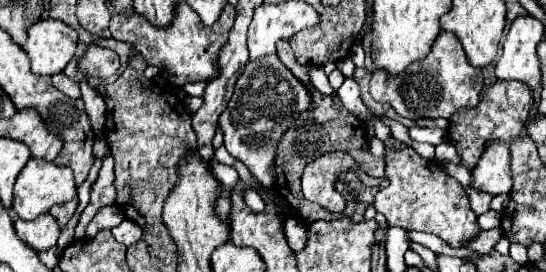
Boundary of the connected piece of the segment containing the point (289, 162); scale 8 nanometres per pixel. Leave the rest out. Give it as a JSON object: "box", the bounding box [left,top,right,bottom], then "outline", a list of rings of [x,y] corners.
{"box":[276,40,384,222],"outline":[[[282,40],[278,44],[278,58],[284,62],[284,66],[290,68],[290,72],[294,76],[298,76],[302,82],[306,82],[306,86],[310,86],[310,90],[314,92],[314,108],[308,110],[306,114],[302,114],[302,118],[298,118],[298,122],[292,124],[292,128],[286,132],[286,138],[282,138],[282,142],[278,144],[278,150],[276,150],[276,186],[286,190],[286,196],[288,200],[294,202],[294,206],[300,210],[300,216],[308,222],[312,220],[328,220],[330,218],[330,212],[320,208],[318,204],[312,204],[310,200],[306,200],[300,192],[300,172],[302,172],[302,166],[306,162],[310,162],[310,158],[316,158],[318,154],[324,154],[324,152],[330,152],[330,150],[340,150],[340,152],[346,152],[350,154],[358,168],[364,170],[368,176],[372,178],[382,178],[384,176],[384,162],[376,156],[370,154],[368,150],[368,140],[366,140],[366,124],[360,122],[358,118],[354,118],[340,102],[338,96],[322,96],[320,92],[316,92],[308,80],[308,66],[302,66],[294,60],[294,54],[288,46],[286,40]]]}

